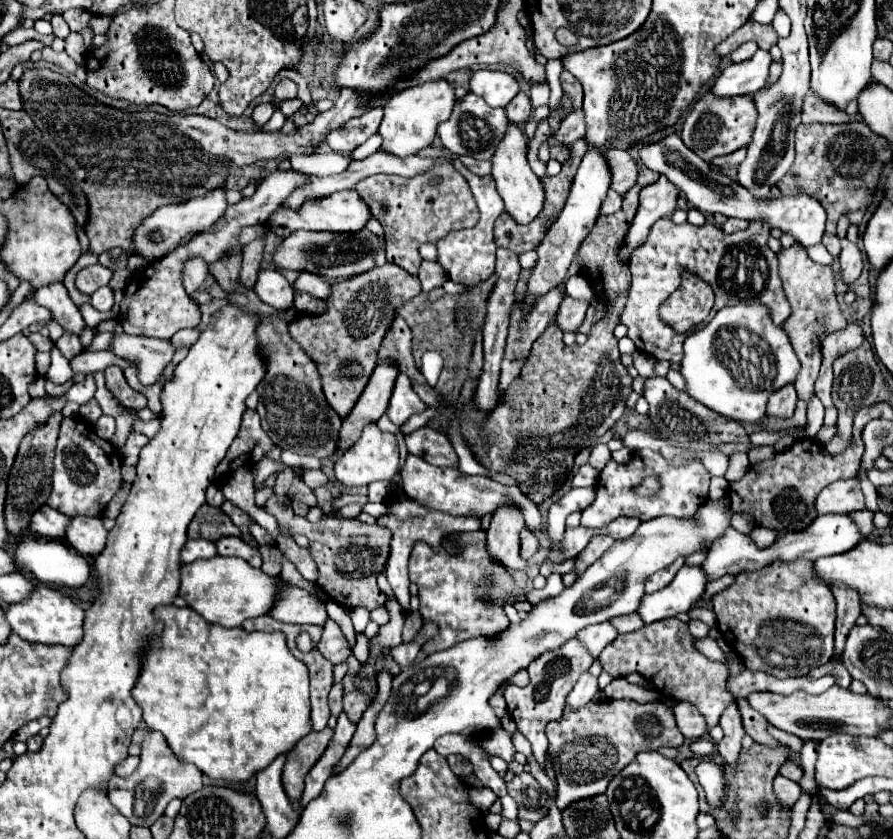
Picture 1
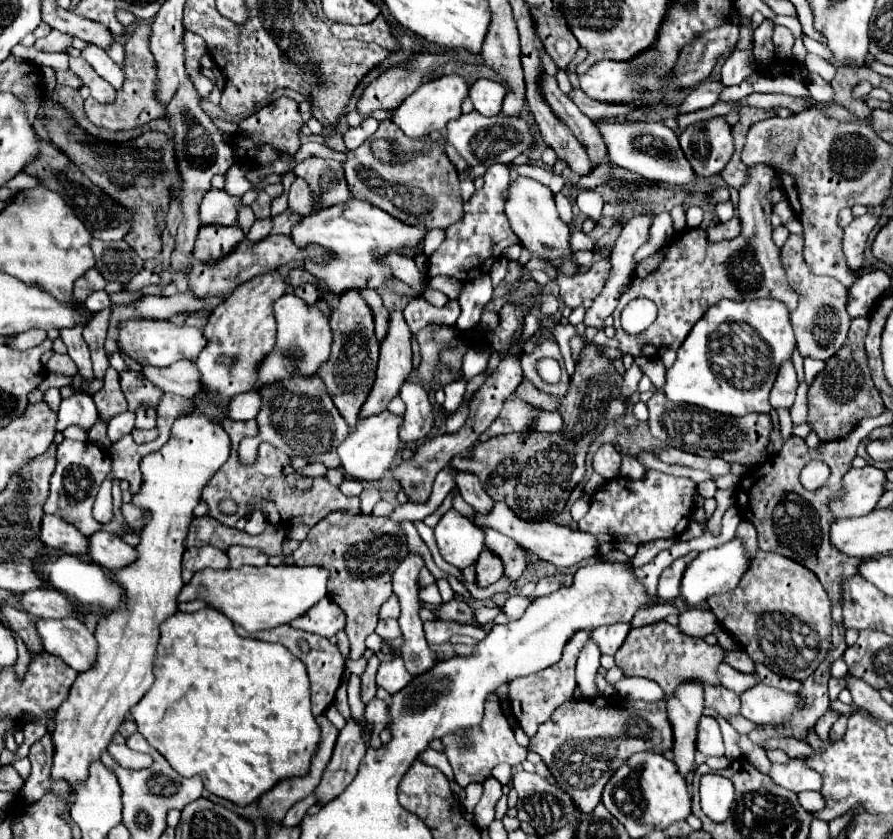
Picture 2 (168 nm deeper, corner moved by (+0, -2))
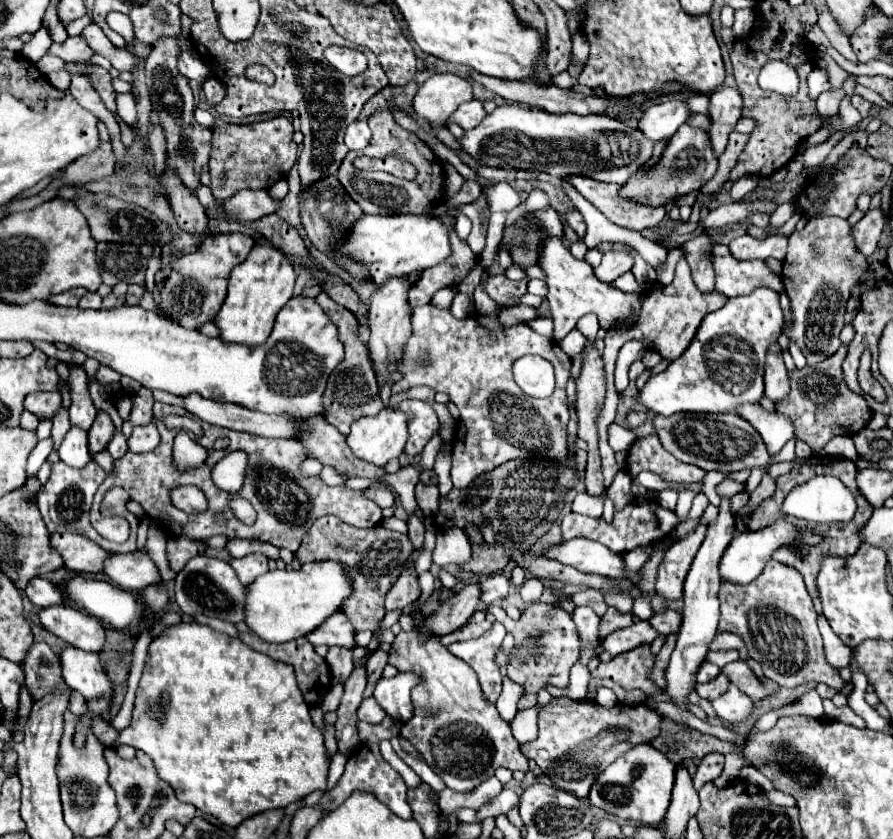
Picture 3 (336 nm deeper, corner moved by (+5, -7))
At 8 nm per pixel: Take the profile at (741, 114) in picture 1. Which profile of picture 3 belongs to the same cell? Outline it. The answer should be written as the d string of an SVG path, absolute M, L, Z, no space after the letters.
M684 124L668 140L668 146L662 152L660 162L656 162L652 168L648 168L646 164L640 166L640 170L636 174L632 174L632 178L628 178L628 182L622 184L620 196L646 204L646 206L648 204L666 206L666 204L676 202L680 196L698 192L716 174L716 168L718 168L718 160L710 148L708 134L700 128L692 128L692 126Z

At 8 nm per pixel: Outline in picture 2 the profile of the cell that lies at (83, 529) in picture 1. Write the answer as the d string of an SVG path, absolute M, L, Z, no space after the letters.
M97 531L93 533L93 537L87 537L87 541L89 541L87 549L89 559L107 571L121 569L123 565L135 559L135 549L113 533Z

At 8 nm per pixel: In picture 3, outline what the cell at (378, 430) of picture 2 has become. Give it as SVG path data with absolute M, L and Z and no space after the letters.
M384 408L380 410L376 416L364 416L358 418L352 424L352 432L348 434L346 442L350 446L350 450L364 462L370 462L374 466L384 466L386 462L400 458L400 454L404 452L406 440L408 440L408 422L412 420L412 414L402 412L402 410L394 410L394 408Z

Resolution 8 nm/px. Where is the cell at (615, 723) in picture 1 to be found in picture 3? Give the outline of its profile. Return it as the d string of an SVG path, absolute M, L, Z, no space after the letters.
M552 698L548 706L538 710L540 734L534 742L524 744L522 752L534 760L538 768L554 782L554 786L586 798L594 778L638 744L650 744L660 734L662 718L644 704L616 704L602 708L592 700L574 702L568 698Z

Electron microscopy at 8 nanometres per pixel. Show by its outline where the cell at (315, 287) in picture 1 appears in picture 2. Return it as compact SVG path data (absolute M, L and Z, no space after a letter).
M351 197L341 205L307 215L291 229L291 237L297 245L319 243L335 253L337 259L327 267L319 267L319 264L311 261L304 264L305 269L321 281L333 295L341 295L349 289L363 289L363 287L377 289L391 273L387 267L377 265L373 249L377 249L381 255L389 251L401 253L405 245L417 245L417 241L421 241L423 235L425 235L423 225L405 225L395 217L389 217L389 213L377 209L375 205L369 205L369 201L357 201L355 197Z

